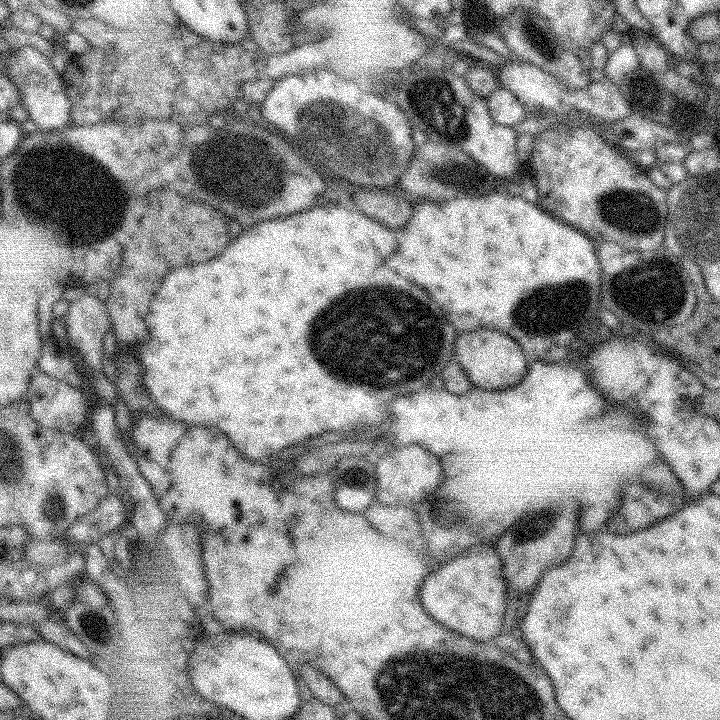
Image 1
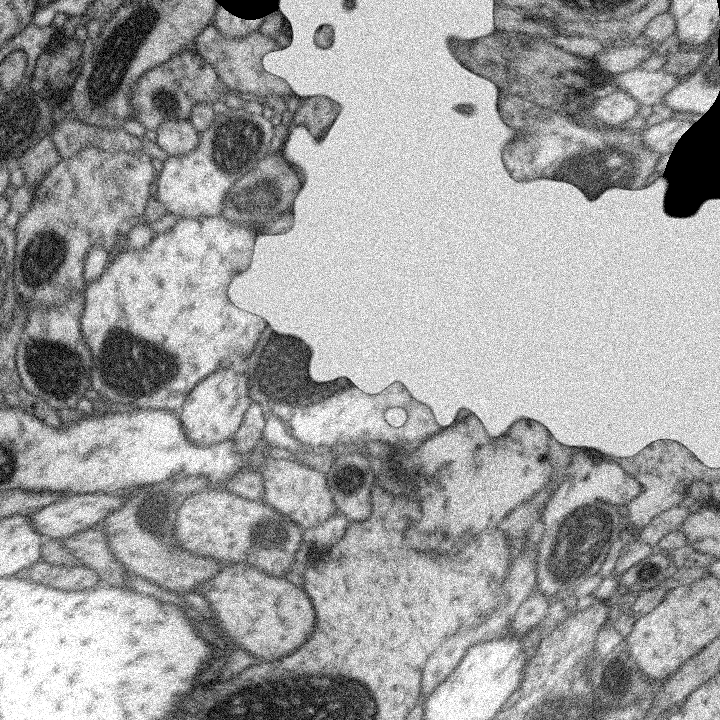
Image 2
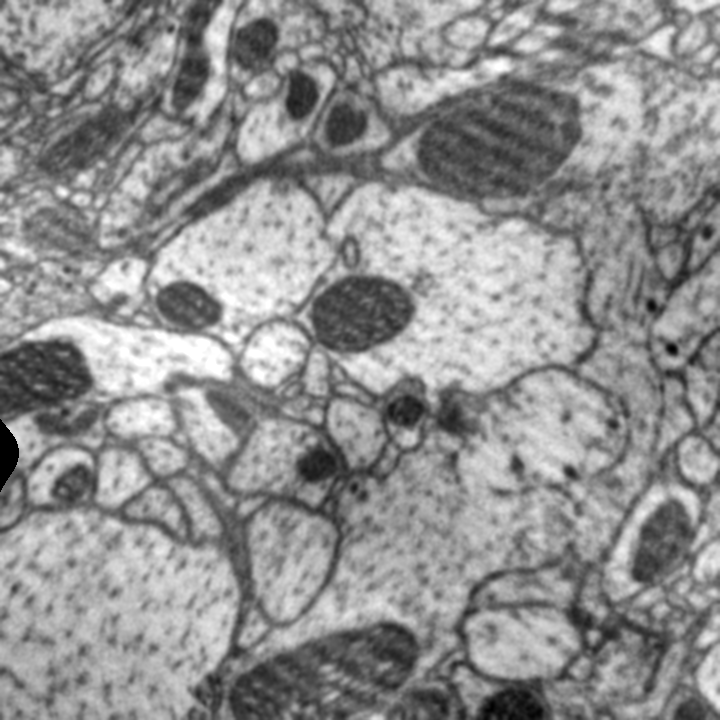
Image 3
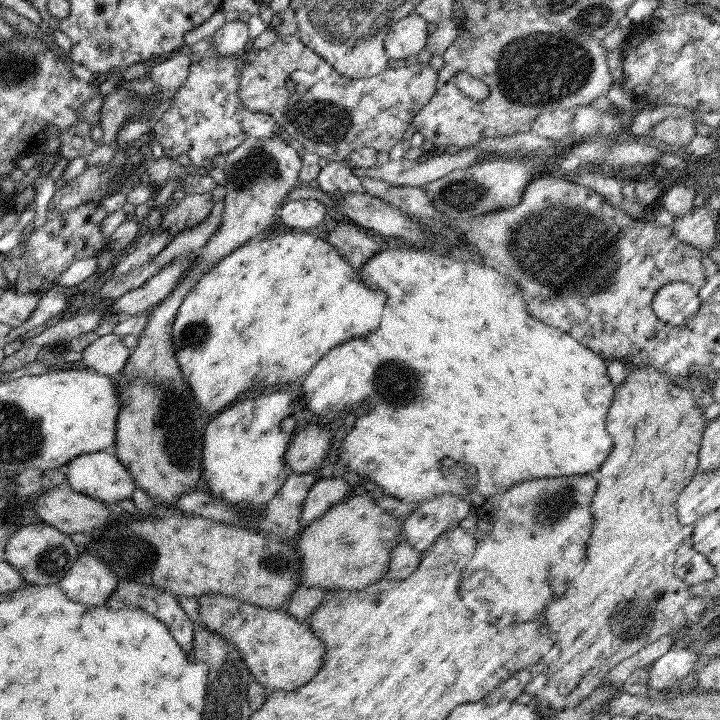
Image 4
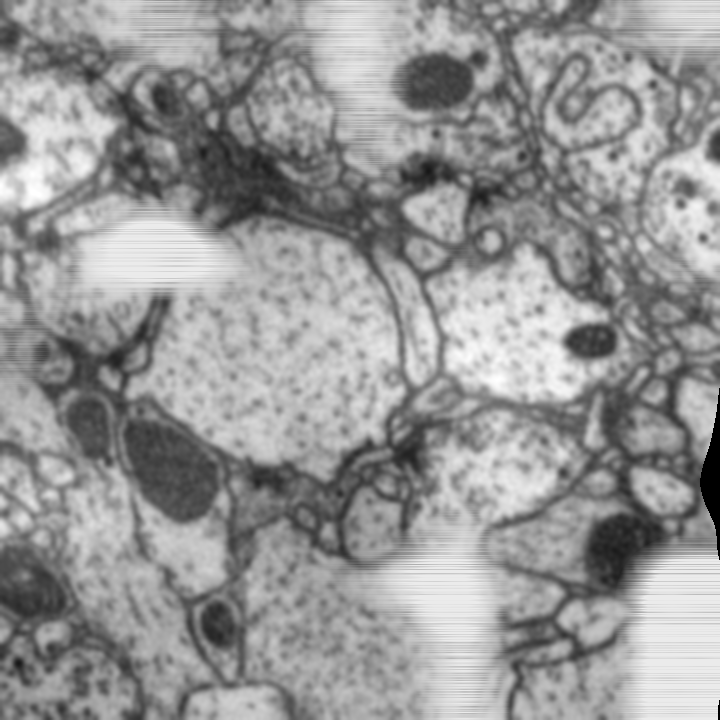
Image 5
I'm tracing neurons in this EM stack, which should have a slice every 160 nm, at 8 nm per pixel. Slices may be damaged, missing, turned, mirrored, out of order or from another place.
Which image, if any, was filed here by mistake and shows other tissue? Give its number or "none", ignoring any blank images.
none

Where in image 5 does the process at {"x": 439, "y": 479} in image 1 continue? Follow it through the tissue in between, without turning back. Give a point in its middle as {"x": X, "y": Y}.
{"x": 371, "y": 528}

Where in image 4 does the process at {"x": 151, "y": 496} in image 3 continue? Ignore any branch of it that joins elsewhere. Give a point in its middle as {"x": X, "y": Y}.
{"x": 168, "y": 609}

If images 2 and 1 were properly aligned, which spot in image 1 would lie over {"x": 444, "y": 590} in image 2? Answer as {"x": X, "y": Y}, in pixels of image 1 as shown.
{"x": 285, "y": 584}

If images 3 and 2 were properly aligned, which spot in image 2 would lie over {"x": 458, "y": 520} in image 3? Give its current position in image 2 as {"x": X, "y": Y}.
{"x": 403, "y": 593}

